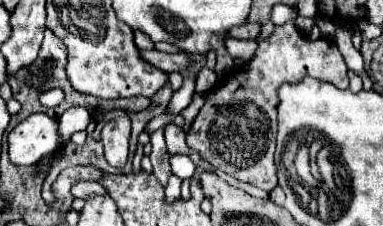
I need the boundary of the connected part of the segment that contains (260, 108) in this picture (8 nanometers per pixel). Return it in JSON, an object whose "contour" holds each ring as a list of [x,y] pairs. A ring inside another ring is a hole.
{"contour":[[[288,21],[280,27],[274,27],[274,33],[260,41],[248,69],[236,69],[230,77],[226,77],[220,89],[206,95],[206,103],[192,123],[192,131],[188,133],[186,141],[214,167],[264,191],[272,191],[278,185],[274,147],[280,85],[294,85],[304,77],[314,77],[318,81],[332,81],[332,85],[338,89],[348,89],[346,73],[348,67],[332,39],[306,41],[296,29],[294,21]]]}

